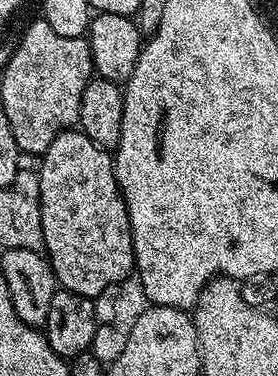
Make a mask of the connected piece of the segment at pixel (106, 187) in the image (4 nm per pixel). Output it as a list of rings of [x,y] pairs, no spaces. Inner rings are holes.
[[[74,127],[65,130],[55,139],[55,143],[51,143],[51,147],[47,147],[47,151],[43,155],[42,169],[39,174],[39,191],[41,192],[41,218],[43,219],[43,239],[45,240],[44,252],[47,254],[48,263],[57,277],[57,284],[60,288],[69,289],[73,293],[96,299],[101,296],[104,289],[118,284],[134,272],[133,236],[129,226],[129,212],[125,206],[121,189],[117,186],[110,150],[102,149],[101,146],[96,145],[88,135],[81,132],[80,128]]]

